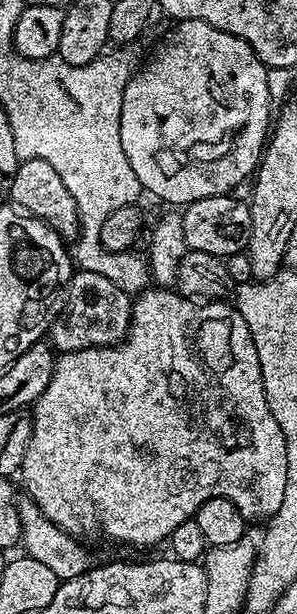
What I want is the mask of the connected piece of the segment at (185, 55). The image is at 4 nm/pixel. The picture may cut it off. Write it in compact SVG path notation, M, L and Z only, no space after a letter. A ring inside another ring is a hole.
M184 19L174 24L175 28L168 30L158 40L153 54L134 72L131 80L125 85L125 97L121 101L121 149L125 157L129 157L129 165L133 165L133 173L137 173L137 181L144 192L156 195L159 199L171 203L167 205L186 205L193 201L201 201L205 197L217 197L234 192L238 183L246 184L254 176L263 148L269 138L269 124L273 119L273 96L269 93L266 81L268 68L253 53L253 49L241 37L233 37L233 33L225 33L205 21Z

